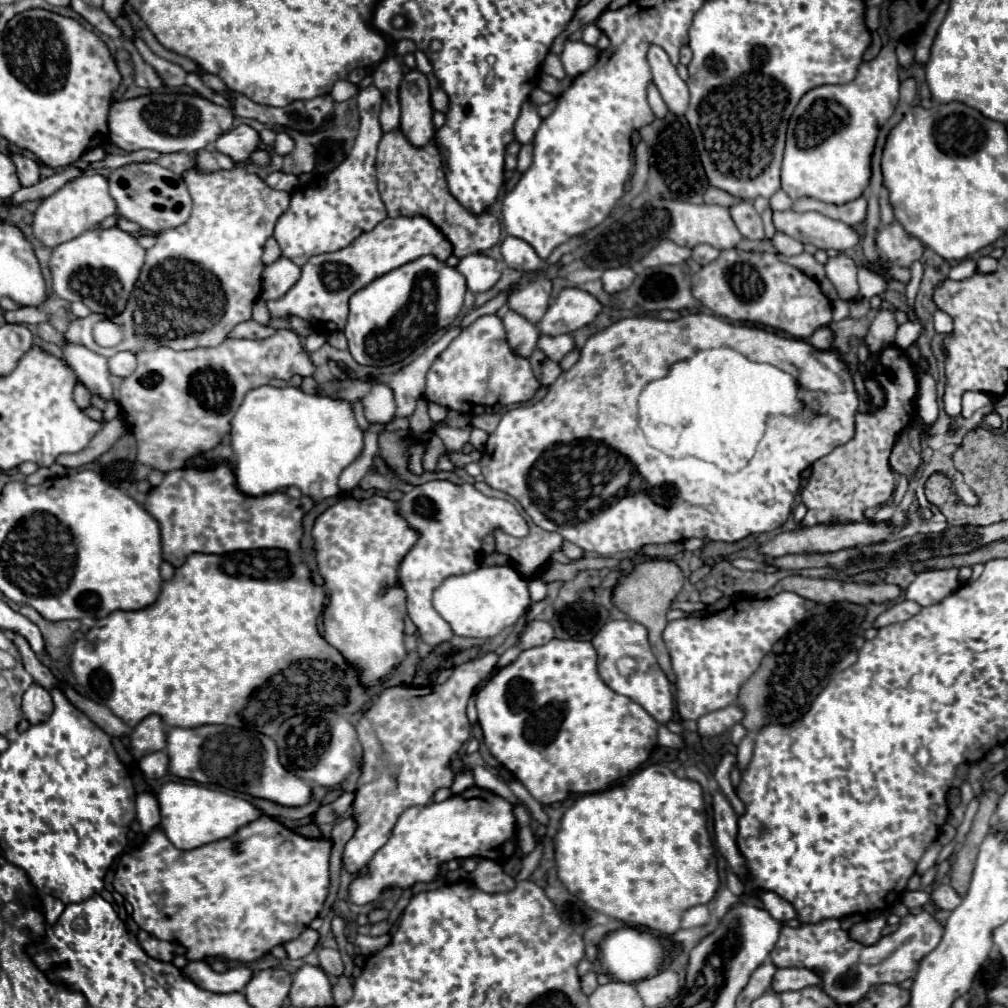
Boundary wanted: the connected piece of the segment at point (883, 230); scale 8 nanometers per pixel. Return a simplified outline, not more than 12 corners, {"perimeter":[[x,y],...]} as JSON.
{"perimeter":[[897,220],[881,226],[881,258],[911,266],[923,244]]}

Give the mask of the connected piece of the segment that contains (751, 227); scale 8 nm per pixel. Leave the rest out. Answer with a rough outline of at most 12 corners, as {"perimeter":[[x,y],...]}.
{"perimeter":[[753,204],[729,208],[745,238],[761,240],[763,222]]}

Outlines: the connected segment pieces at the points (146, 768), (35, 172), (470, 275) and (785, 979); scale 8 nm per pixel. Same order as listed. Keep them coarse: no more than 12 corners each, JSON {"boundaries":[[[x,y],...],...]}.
{"boundaries":[[[163,750],[145,754],[139,770],[147,778],[163,778],[167,754]],[[9,154],[21,186],[39,182],[39,164],[23,154]],[[487,254],[461,258],[457,270],[475,294],[489,290],[501,276]],[[779,968],[771,990],[781,994],[819,984],[807,968]]]}

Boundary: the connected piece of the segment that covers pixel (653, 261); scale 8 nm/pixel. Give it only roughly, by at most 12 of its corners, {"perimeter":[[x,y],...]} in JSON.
{"perimeter":[[661,240],[641,260],[645,268],[681,264],[689,248]]}

